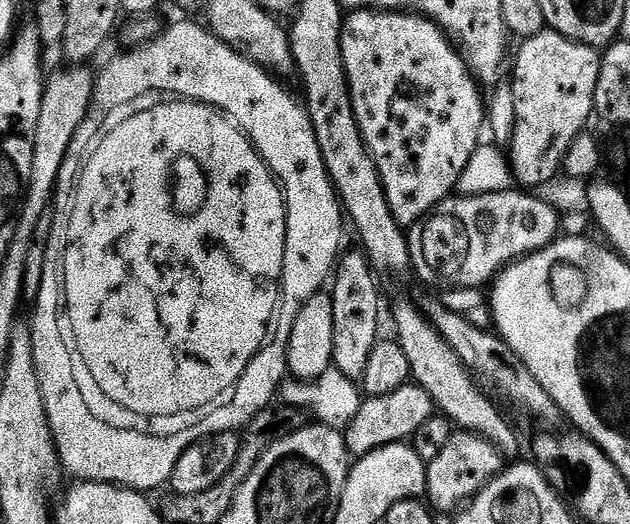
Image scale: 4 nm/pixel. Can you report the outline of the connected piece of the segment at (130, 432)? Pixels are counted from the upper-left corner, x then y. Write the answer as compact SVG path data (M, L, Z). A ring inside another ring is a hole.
M203 23L200 24L172 24L161 31L157 40L152 40L143 48L129 51L128 56L116 56L101 72L96 76L96 89L92 95L92 105L88 111L87 118L82 122L78 134L74 134L74 142L70 142L70 150L66 154L66 162L62 162L62 170L58 174L56 183L56 194L54 197L54 234L50 234L50 246L46 250L45 274L42 278L41 294L34 303L36 317L30 320L32 326L32 341L34 342L34 367L38 369L38 382L42 386L42 402L46 406L46 418L52 431L52 437L56 443L56 449L60 455L60 463L63 471L68 472L80 482L90 484L110 484L117 488L132 488L136 492L145 494L151 493L151 488L160 488L169 483L174 474L174 466L178 466L178 458L193 444L200 443L201 440L208 439L209 436L217 436L220 432L236 432L237 430L247 429L248 424L255 418L259 412L265 411L273 403L272 399L277 399L278 393L289 375L288 370L288 343L290 342L290 330L294 326L294 318L298 314L300 306L310 297L316 295L329 283L334 269L338 264L338 257L341 255L340 243L344 240L344 224L346 228L346 217L342 211L342 205L337 197L336 188L332 185L332 180L328 176L326 166L322 162L322 150L318 150L318 138L314 138L314 126L308 117L307 107L300 104L283 88L281 81L272 73L259 68L254 62L250 62L244 56L240 56L230 46L226 46L212 35L211 31ZM172 104L196 104L196 108L204 108L204 112L216 112L232 132L240 132L240 140L248 146L232 146L232 140L222 140L222 132L214 132L212 126L208 124L152 124L152 120L142 120L146 112L152 112L156 108L168 108L168 114L172 112ZM286 262L288 262L288 316L284 316L284 324L274 324L280 320L280 310L288 302L286 300Z

